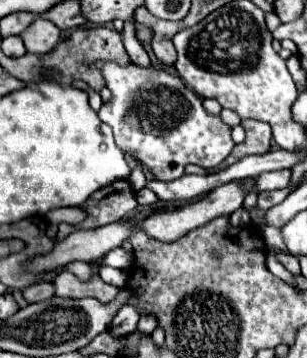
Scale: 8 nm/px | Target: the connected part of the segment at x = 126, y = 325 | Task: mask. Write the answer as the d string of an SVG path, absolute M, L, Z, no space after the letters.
M123 307L119 313L117 313L117 317L111 321L111 325L109 325L109 333L111 333L111 337L123 337L123 335L129 335L129 333L133 333L135 331L135 327L137 327L137 323L140 319L139 313L137 313L137 309L135 307Z

